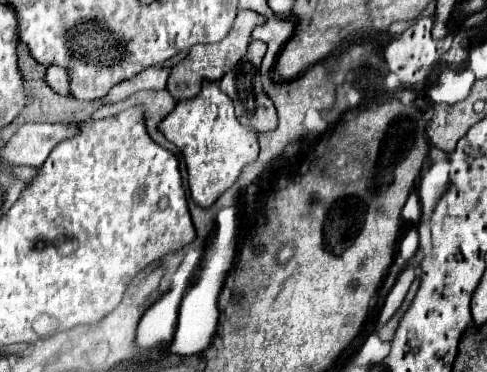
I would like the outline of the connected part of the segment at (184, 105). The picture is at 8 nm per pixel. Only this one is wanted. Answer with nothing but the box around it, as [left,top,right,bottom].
[157,82,259,208]

